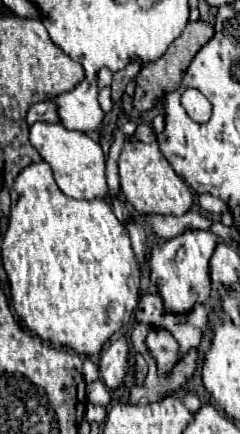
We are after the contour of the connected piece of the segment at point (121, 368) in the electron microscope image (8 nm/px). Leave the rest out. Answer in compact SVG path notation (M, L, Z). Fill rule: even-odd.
M124 338L116 340L114 344L108 346L106 352L102 352L102 358L100 358L100 376L102 376L102 382L108 386L108 388L116 388L122 378L126 376L126 368L128 368L128 342Z

